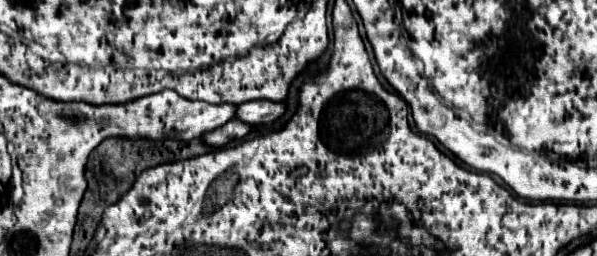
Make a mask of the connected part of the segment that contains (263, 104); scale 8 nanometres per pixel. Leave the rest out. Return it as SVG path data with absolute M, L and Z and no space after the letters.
M250 101L246 105L238 105L240 121L248 121L250 125L270 125L284 117L286 103L276 101Z

